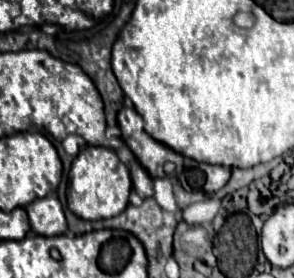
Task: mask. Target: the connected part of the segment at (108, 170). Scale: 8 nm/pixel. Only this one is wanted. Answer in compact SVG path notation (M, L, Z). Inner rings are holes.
M88 145L84 151L76 155L70 169L70 189L68 189L68 207L74 215L96 221L108 219L122 209L128 207L128 195L132 191L132 179L128 167L118 159L114 149L108 147L92 147Z

